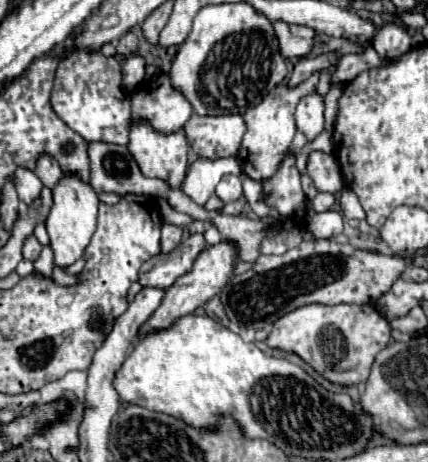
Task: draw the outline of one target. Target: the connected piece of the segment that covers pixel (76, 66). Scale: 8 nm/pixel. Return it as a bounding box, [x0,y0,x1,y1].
[51,49,131,145]

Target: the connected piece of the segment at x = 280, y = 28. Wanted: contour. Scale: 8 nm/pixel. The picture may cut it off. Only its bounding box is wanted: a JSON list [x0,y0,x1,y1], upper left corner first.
[275,21,315,59]

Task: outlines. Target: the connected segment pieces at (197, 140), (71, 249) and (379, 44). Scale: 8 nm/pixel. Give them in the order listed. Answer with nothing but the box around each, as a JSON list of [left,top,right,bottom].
[[185,115,247,159],[45,173,99,267],[373,23,411,59]]

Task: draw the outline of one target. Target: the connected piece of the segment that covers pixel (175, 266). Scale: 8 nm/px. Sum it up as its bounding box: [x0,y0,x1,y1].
[139,233,205,289]

